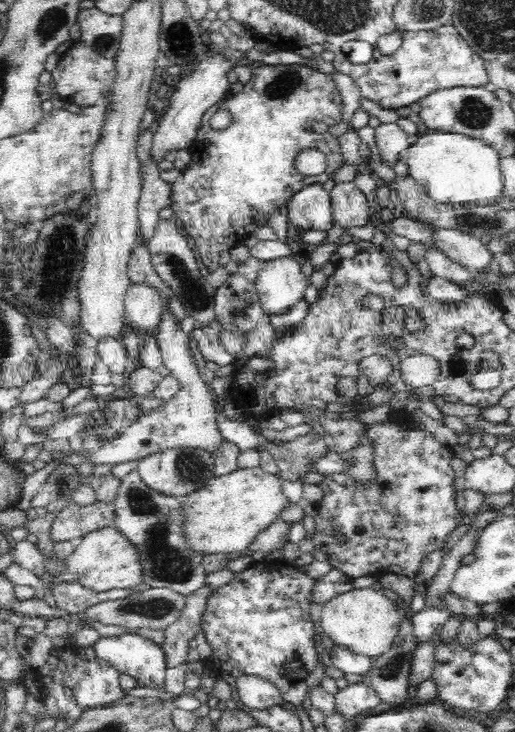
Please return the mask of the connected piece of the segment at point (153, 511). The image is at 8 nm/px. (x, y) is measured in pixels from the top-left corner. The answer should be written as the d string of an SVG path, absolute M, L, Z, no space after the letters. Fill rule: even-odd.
M132 471L118 482L113 500L113 528L118 530L136 549L136 563L140 565L140 583L154 588L175 590L185 599L198 592L204 585L203 556L194 553L181 533L181 497L168 496L150 488L139 475Z

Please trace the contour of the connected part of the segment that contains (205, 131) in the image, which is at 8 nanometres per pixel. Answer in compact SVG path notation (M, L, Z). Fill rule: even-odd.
M262 63L252 68L251 78L243 84L240 92L230 100L217 102L203 114L196 138L187 148L191 155L190 163L174 182L169 206L210 271L219 264L220 252L229 251L243 242L256 226L265 224L269 213L281 210L290 196L306 185L326 183L346 163L339 137L327 131L329 126L343 121L343 108L343 96L332 75L323 75L305 64ZM222 109L230 112L230 122L224 128L214 128L211 118ZM308 149L320 150L327 156L326 171L318 176L303 176L294 167L294 158Z

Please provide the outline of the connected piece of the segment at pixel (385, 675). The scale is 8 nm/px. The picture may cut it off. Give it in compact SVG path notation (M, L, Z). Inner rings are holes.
M400 616L400 630L397 632L394 646L384 656L376 660L369 670L368 686L374 689L380 702L400 708L408 696L408 669L413 658L414 635L412 635L411 618Z

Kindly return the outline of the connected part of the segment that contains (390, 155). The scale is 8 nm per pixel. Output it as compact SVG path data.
M397 123L381 124L375 128L375 141L382 163L394 166L402 159L406 159L406 151L411 147L413 140Z

